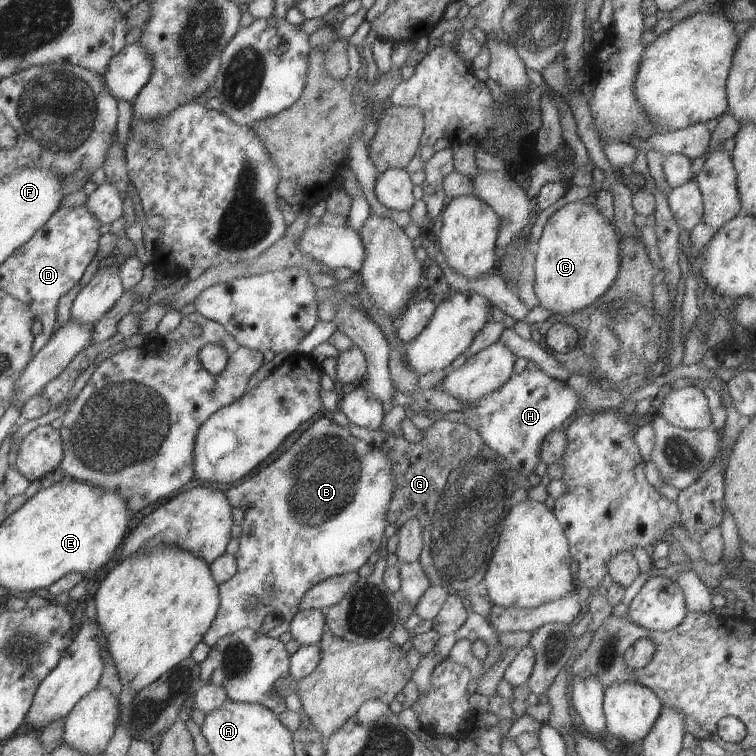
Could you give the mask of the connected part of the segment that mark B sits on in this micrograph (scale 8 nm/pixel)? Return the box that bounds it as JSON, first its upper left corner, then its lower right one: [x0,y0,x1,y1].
[202,414,394,647]

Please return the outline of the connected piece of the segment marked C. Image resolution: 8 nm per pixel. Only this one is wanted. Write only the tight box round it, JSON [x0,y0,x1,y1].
[532,201,621,316]

